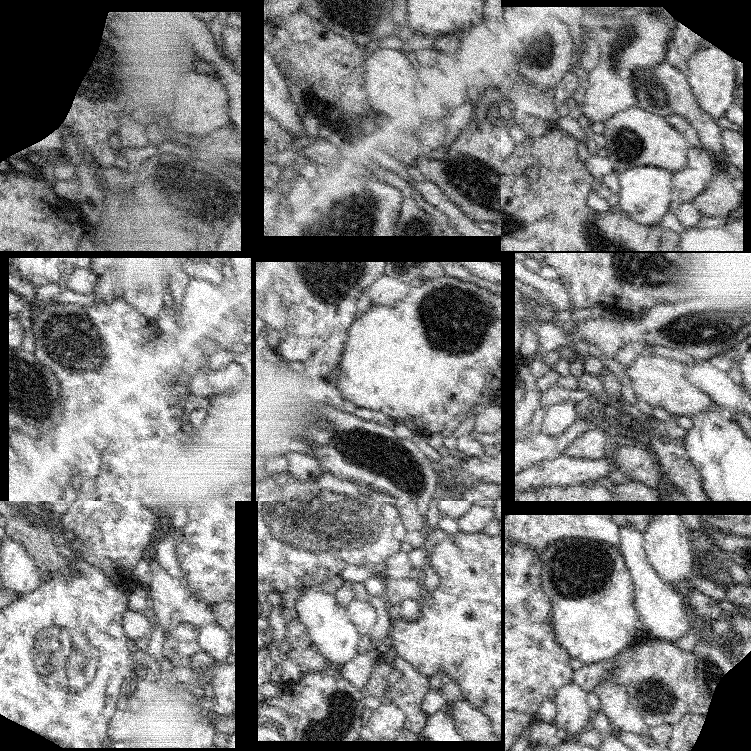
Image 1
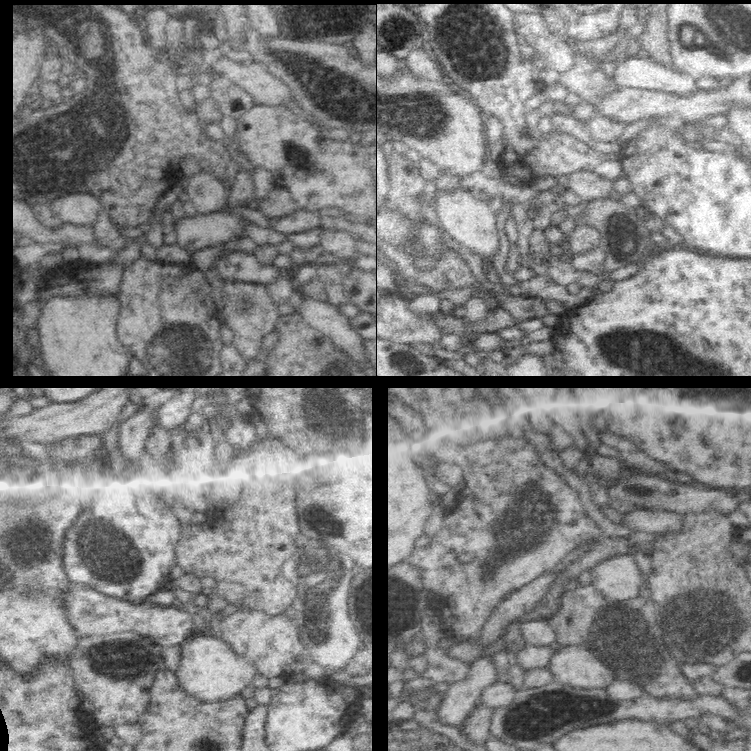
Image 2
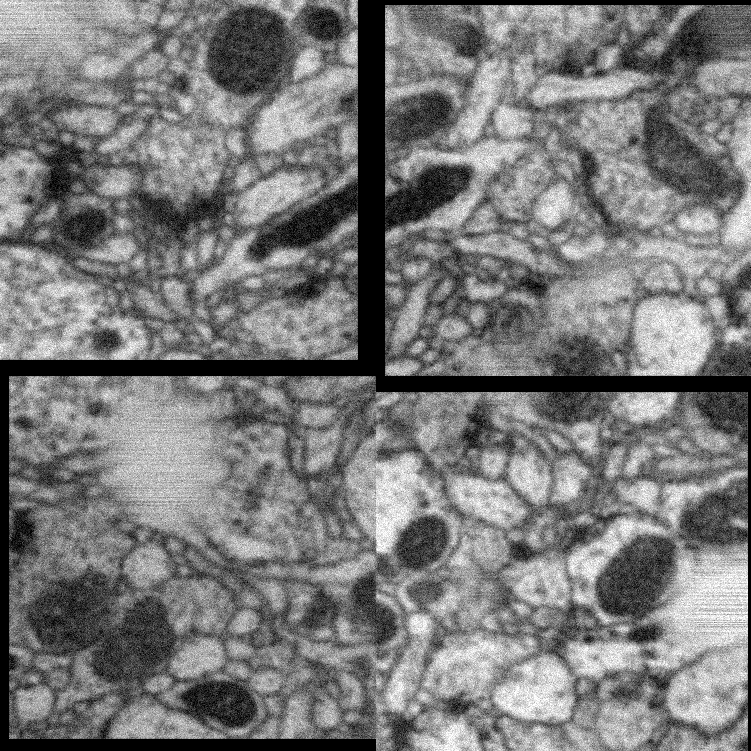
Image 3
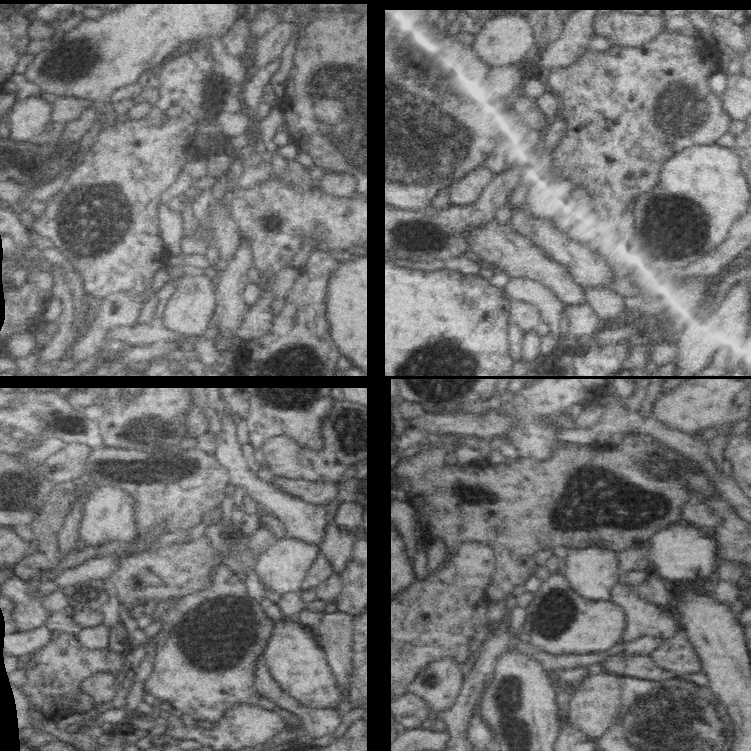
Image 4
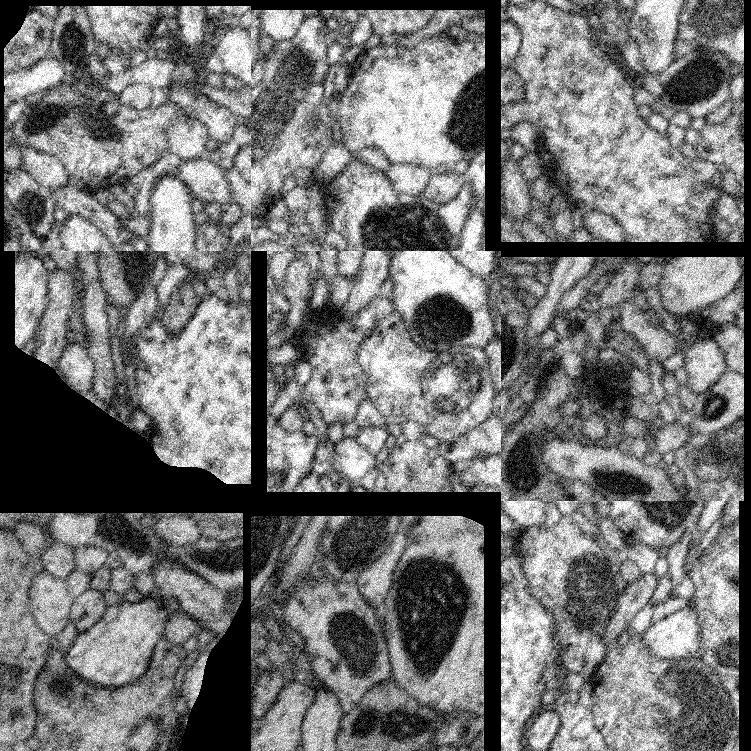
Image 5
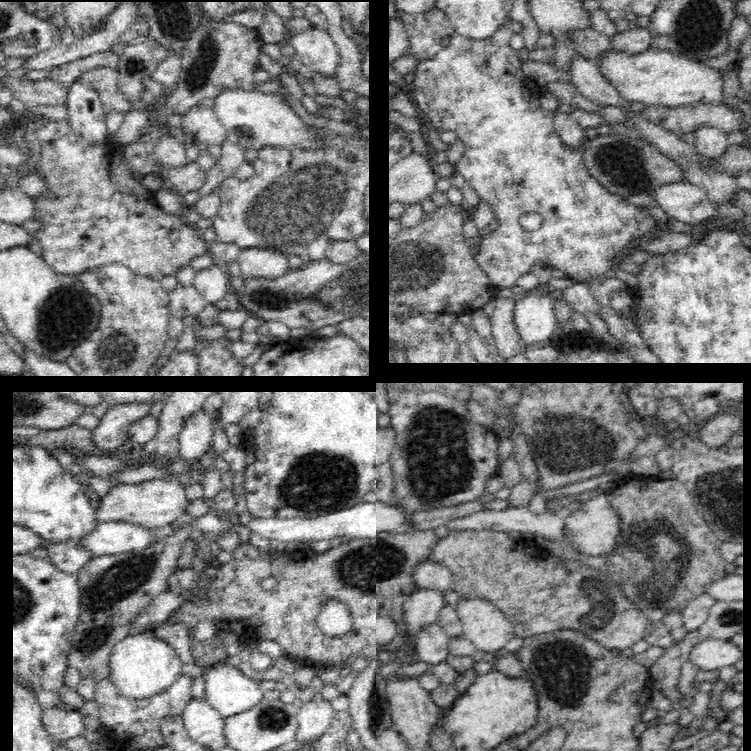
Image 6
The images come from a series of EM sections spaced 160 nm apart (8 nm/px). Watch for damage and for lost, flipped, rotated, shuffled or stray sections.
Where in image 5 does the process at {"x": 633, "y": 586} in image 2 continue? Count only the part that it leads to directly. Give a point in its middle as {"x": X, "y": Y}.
{"x": 676, "y": 636}

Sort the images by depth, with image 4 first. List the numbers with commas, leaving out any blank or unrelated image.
4, 1, 6, 5, 3, 2

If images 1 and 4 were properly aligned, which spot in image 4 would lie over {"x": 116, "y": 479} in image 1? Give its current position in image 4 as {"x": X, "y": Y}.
{"x": 186, "y": 96}

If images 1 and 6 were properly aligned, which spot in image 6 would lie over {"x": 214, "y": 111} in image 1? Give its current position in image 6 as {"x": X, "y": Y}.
{"x": 605, "y": 526}

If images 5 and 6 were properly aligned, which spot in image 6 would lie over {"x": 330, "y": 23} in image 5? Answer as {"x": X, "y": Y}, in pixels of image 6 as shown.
{"x": 260, "y": 315}

